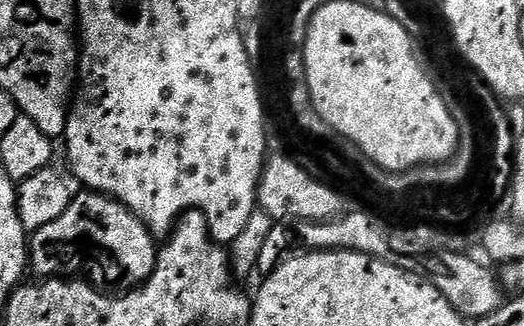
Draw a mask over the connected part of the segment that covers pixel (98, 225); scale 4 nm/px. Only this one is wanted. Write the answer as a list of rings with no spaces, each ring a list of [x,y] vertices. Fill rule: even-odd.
[[[82,190],[71,199],[68,210],[56,218],[56,222],[48,222],[48,226],[33,233],[28,240],[28,268],[38,278],[66,278],[71,274],[88,275],[89,283],[99,290],[133,290],[146,283],[146,279],[154,273],[158,263],[159,249],[156,238],[136,218],[136,214],[126,208],[119,200],[104,196],[100,192]]]

